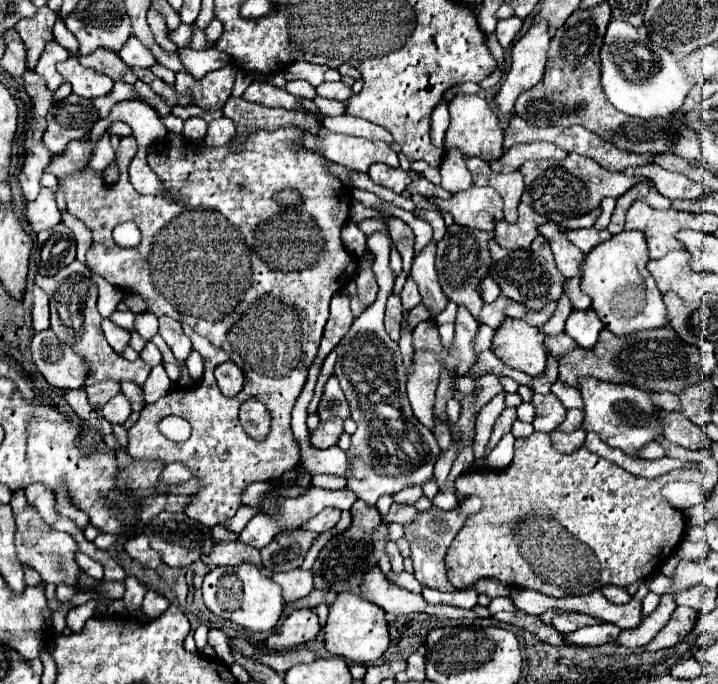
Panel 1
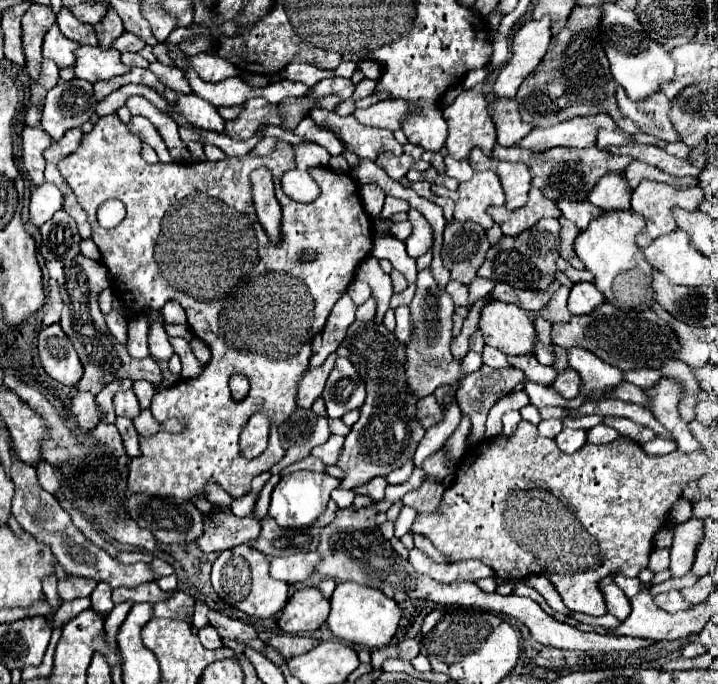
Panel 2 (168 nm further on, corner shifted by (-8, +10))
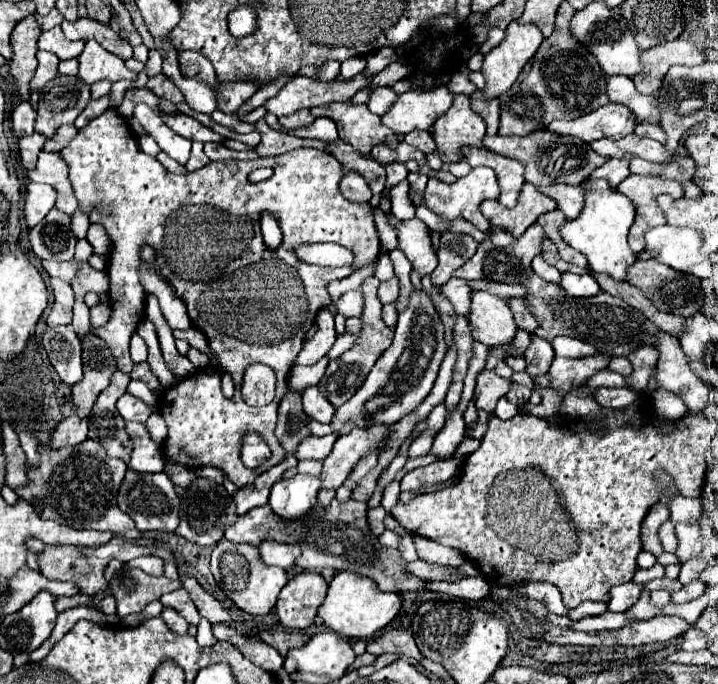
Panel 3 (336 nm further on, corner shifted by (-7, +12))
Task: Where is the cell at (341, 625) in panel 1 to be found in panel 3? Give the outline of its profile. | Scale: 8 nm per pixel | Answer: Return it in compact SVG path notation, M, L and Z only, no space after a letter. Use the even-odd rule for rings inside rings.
M343 570L337 572L329 582L327 596L319 606L317 614L337 634L345 638L369 640L375 636L375 632L385 628L397 616L399 608L401 608L401 596L397 592L383 592L371 578L363 578L355 572Z

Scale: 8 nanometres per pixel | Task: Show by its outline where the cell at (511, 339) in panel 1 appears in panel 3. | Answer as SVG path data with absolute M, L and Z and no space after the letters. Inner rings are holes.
M473 292L471 312L467 314L473 340L485 346L507 344L515 338L517 324L503 298L487 292Z

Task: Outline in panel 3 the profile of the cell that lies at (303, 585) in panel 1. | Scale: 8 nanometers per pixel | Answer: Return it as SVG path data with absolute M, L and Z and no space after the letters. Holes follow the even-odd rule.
M263 540L259 544L261 558L269 566L279 566L279 568L289 568L295 564L295 558L301 554L297 544L281 544L275 540Z

